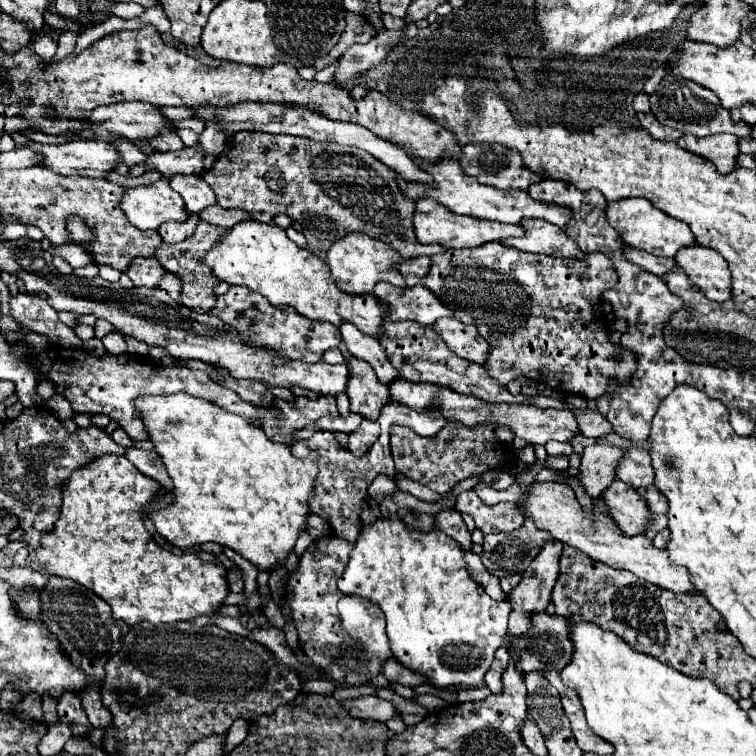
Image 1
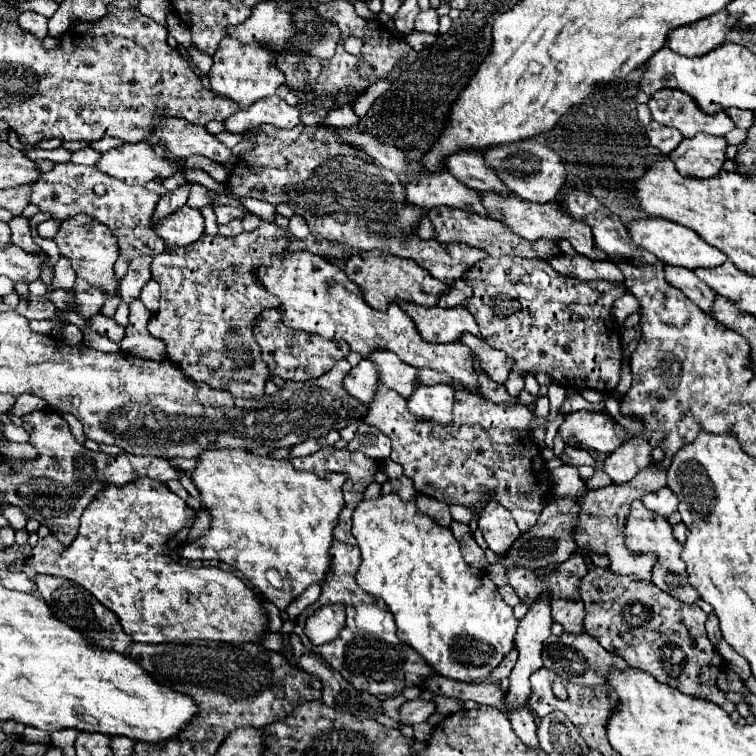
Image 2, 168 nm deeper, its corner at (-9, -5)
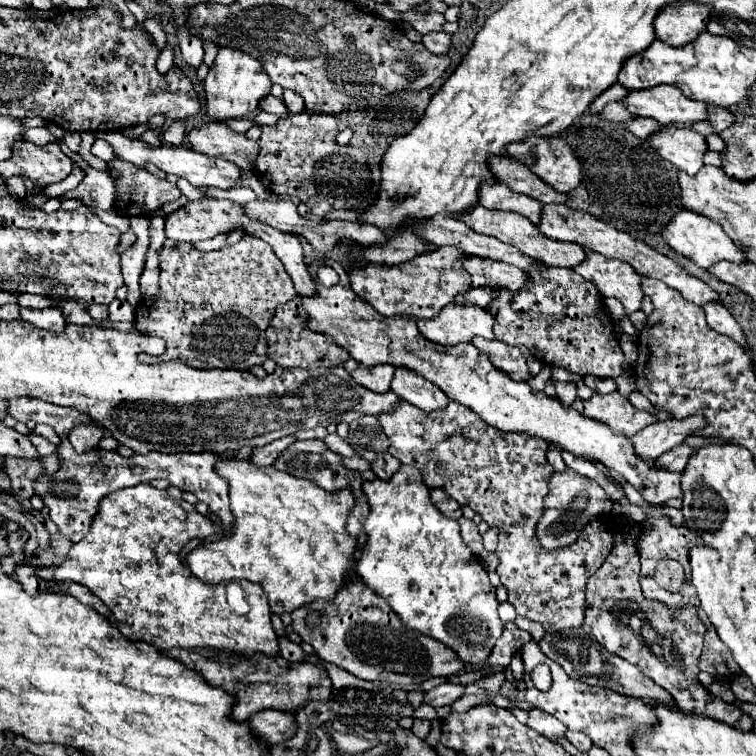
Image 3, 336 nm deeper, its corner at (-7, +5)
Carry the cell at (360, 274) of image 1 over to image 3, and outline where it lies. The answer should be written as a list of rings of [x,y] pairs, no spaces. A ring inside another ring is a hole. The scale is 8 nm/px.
[[[445,245],[433,253],[425,253],[413,261],[407,261],[403,271],[399,267],[367,265],[365,269],[353,269],[349,273],[351,289],[381,315],[413,315],[411,319],[415,321],[431,319],[437,317],[443,307],[451,305],[459,293],[471,289],[471,277],[467,277],[467,271],[463,269],[463,257],[467,257],[465,251]]]

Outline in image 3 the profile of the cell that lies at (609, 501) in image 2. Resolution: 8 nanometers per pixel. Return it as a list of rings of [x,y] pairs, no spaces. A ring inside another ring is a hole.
[[[679,445],[679,447],[671,449],[669,453],[657,457],[657,461],[659,461],[659,465],[663,465],[665,469],[669,469],[673,473],[683,473],[683,469],[687,467],[687,461],[689,461],[689,457],[693,453],[695,453],[695,447],[691,447],[691,445]]]

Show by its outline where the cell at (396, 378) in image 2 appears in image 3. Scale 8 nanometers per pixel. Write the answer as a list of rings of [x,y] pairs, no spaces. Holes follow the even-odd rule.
[[[395,369],[395,379],[391,383],[391,391],[397,393],[399,397],[403,397],[407,403],[423,409],[425,413],[437,411],[437,409],[445,409],[447,407],[447,395],[431,385],[431,381],[409,373],[409,369]]]

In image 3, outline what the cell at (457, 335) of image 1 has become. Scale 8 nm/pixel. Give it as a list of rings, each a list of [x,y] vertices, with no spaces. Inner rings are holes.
[[[475,337],[473,345],[479,349],[479,353],[487,355],[489,361],[499,371],[503,371],[511,379],[515,379],[515,381],[529,381],[531,379],[531,371],[527,367],[527,361],[517,347],[505,345],[501,341],[487,341],[483,337]]]

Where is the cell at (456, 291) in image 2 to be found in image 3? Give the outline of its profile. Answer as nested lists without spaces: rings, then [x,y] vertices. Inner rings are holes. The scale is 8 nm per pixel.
[[[469,289],[465,293],[461,293],[461,297],[455,299],[455,303],[467,303],[467,305],[477,305],[481,309],[485,309],[491,301],[495,299],[495,291],[493,289]]]

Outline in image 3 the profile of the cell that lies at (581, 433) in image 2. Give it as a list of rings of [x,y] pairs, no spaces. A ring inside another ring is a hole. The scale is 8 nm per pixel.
[[[617,391],[609,393],[609,395],[595,393],[583,405],[585,405],[583,413],[587,413],[587,417],[593,417],[593,419],[609,425],[615,433],[623,433],[627,437],[633,437],[637,431],[641,431],[649,423],[657,421],[655,415],[651,415],[649,411],[635,409],[631,405],[631,401],[623,395],[619,395]]]

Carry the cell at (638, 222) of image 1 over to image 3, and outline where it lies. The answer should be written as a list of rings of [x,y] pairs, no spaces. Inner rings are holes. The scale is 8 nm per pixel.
[[[679,211],[673,217],[673,221],[665,227],[663,239],[669,243],[671,249],[675,249],[677,253],[685,255],[687,259],[699,263],[699,267],[703,267],[703,269],[709,269],[711,265],[715,265],[719,261],[731,261],[731,263],[745,263],[747,261],[743,249],[739,249],[731,241],[731,237],[723,231],[723,227],[717,221],[711,221],[711,219],[697,215],[693,211]]]

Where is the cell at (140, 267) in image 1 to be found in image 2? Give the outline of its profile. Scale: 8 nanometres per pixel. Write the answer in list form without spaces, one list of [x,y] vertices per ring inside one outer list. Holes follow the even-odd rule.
[[[137,257],[131,259],[127,275],[123,277],[119,289],[121,289],[121,297],[127,303],[133,297],[139,297],[141,289],[151,281],[151,259],[149,257]]]

